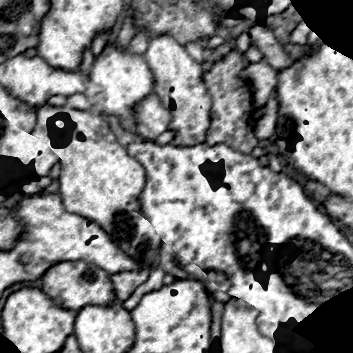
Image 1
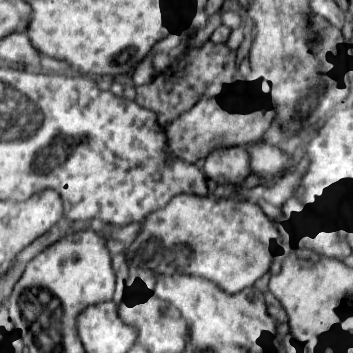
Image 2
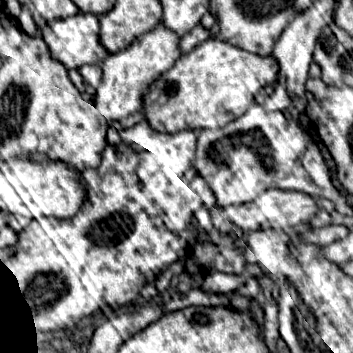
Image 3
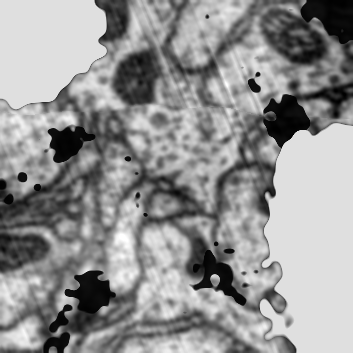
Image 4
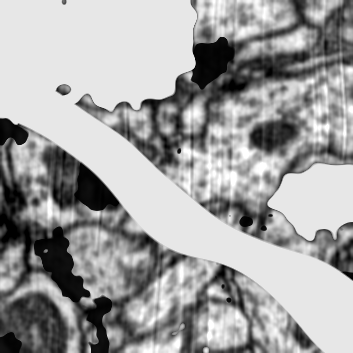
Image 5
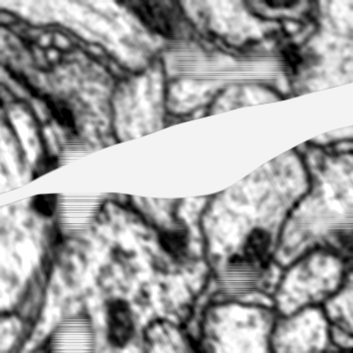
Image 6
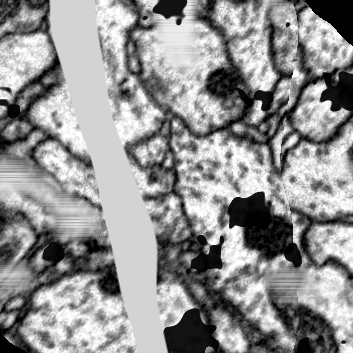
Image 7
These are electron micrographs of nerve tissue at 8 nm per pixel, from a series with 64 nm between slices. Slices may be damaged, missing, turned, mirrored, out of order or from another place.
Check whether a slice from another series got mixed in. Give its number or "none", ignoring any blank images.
none

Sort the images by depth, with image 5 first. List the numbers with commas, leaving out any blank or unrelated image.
5, 3, 4, 7, 1, 2, 6

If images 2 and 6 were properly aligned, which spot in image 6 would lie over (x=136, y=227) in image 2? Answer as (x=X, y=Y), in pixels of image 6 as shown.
(x=216, y=271)

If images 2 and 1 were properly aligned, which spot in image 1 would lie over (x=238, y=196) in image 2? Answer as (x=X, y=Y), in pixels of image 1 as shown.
(x=110, y=124)

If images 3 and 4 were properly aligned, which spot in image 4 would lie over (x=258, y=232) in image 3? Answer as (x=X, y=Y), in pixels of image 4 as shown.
(x=104, y=245)

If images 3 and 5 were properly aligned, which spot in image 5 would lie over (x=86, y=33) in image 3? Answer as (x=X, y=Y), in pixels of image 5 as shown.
(x=212, y=331)

